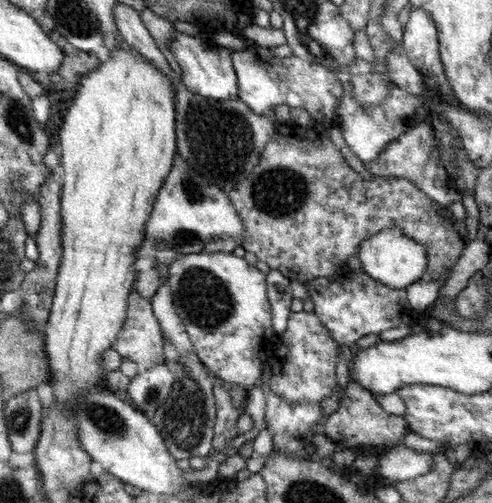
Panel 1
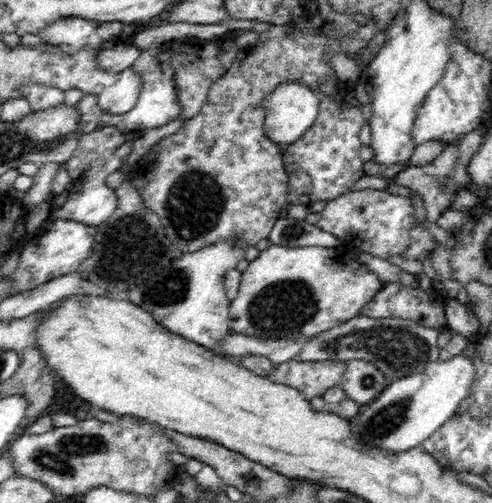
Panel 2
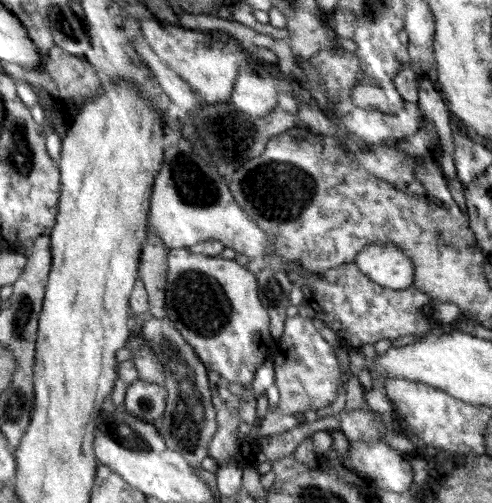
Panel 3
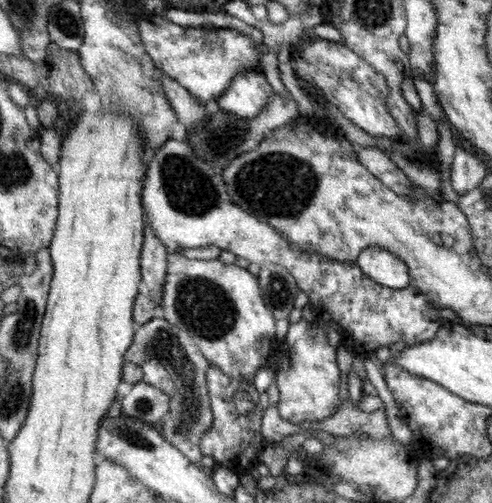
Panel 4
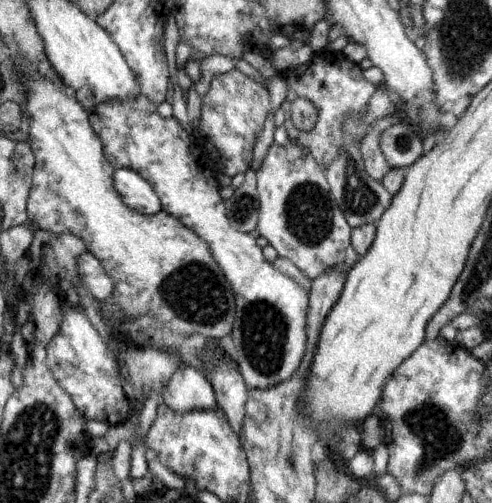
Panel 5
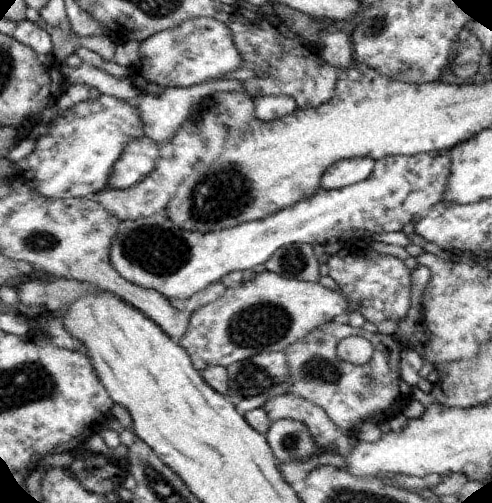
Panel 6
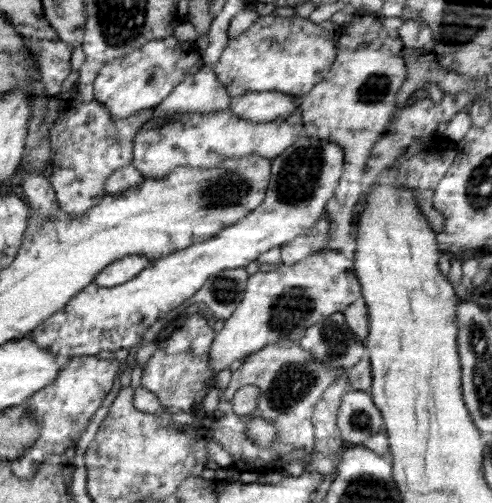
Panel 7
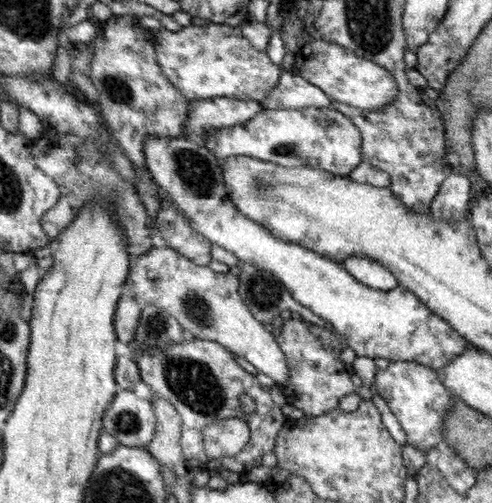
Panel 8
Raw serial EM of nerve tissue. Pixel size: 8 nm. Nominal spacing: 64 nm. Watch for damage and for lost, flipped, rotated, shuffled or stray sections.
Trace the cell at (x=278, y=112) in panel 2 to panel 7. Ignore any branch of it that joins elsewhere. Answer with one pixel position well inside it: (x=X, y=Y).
(x=118, y=272)

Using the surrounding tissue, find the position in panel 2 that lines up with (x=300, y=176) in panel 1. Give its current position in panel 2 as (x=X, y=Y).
(x=184, y=177)

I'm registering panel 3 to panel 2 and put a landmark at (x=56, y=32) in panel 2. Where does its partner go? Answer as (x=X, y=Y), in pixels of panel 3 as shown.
(x=415, y=15)

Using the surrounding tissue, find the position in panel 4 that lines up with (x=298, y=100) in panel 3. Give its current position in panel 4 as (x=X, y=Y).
(x=298, y=94)

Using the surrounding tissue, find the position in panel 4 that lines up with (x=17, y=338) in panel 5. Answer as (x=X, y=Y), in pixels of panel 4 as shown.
(x=423, y=88)

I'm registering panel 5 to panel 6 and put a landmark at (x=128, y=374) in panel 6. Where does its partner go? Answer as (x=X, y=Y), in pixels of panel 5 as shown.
(x=392, y=328)

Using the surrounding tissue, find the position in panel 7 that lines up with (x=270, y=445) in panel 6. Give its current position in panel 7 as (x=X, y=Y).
(x=372, y=403)

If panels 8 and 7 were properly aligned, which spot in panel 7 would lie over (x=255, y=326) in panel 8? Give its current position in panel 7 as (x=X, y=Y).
(x=235, y=320)

